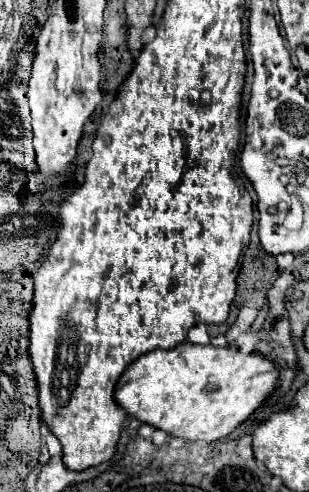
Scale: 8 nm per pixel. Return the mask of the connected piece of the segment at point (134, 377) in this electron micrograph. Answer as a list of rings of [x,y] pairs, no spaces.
[[[183,342],[171,350],[153,350],[139,356],[125,368],[115,384],[115,402],[131,416],[143,424],[167,432],[173,438],[183,438],[185,442],[215,442],[229,436],[241,422],[245,422],[261,402],[275,390],[279,372],[277,368],[259,354],[241,354],[237,348],[215,348],[195,346]]]

